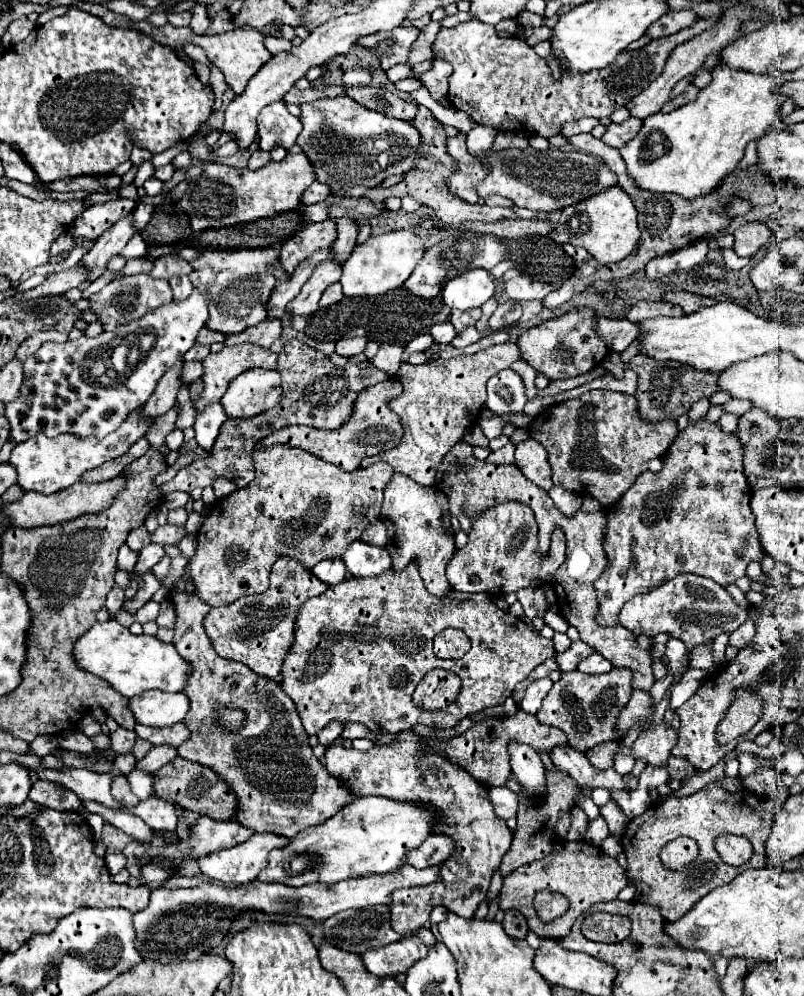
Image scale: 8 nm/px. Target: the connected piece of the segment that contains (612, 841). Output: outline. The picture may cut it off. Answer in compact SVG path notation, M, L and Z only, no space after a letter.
M609 836L605 842L603 842L603 846L601 846L609 856L613 856L613 858L617 858L621 852L623 852L623 848L621 848L621 842L619 842L619 838L615 838L615 836Z

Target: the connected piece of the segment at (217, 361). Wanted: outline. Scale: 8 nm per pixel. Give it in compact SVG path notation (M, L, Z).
M239 344L239 346L225 346L219 354L209 354L203 360L203 390L199 398L193 402L195 412L203 412L209 404L215 404L225 394L229 382L251 368L265 368L275 370L277 354L255 346L255 344Z

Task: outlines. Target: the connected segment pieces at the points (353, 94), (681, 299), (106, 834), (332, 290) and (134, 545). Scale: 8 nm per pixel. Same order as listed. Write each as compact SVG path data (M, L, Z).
M351 86L351 88L345 88L345 94L349 98L353 98L355 102L359 102L361 106L365 106L369 110L377 110L381 114L387 114L389 118L399 118L399 120L411 122L417 114L415 102L403 100L403 98L395 96L393 92L389 92L387 88Z
M681 290L681 292L665 292L665 294L661 296L661 300L681 306L685 314L691 314L691 312L703 308L703 306L711 306L711 304L717 302L717 300L713 300L713 298L703 298L703 296L685 292L685 290Z
M105 822L103 830L101 842L103 842L103 846L107 846L107 848L119 848L119 850L123 850L129 842L131 842L133 838L129 836L129 834L125 834L123 830L119 830L119 828L115 828L108 822Z
M337 282L337 284L331 284L331 286L329 286L329 288L323 292L319 306L327 308L327 306L331 306L331 304L339 302L341 298L343 298L343 292L341 292L341 284L339 284L339 282Z
M145 526L135 528L135 530L129 534L129 538L126 540L126 544L134 552L140 552L143 546L148 545L149 542L151 542L151 534L147 532L147 528L145 528Z

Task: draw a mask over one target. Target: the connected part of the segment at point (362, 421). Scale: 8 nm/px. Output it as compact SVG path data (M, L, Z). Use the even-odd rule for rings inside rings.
M391 378L387 382L379 382L375 386L369 386L367 390L361 390L359 398L355 400L351 418L339 426L339 430L315 430L311 426L285 426L283 430L275 430L275 434L269 434L267 438L257 442L257 448L273 446L273 444L289 444L301 450L307 450L309 454L315 454L317 458L345 470L353 472L359 468L361 460L365 456L373 456L385 450L395 448L403 438L403 428L399 418L387 408L387 402L397 396L397 390L401 390L401 382L397 378Z

